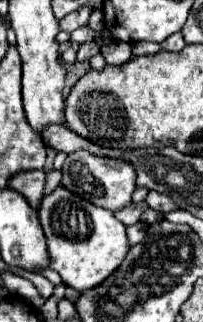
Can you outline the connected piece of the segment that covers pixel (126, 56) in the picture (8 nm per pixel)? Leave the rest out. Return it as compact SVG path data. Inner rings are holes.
M112 42L108 46L102 46L100 52L102 52L106 64L110 64L110 66L122 66L132 58L130 44L120 44L120 42Z

